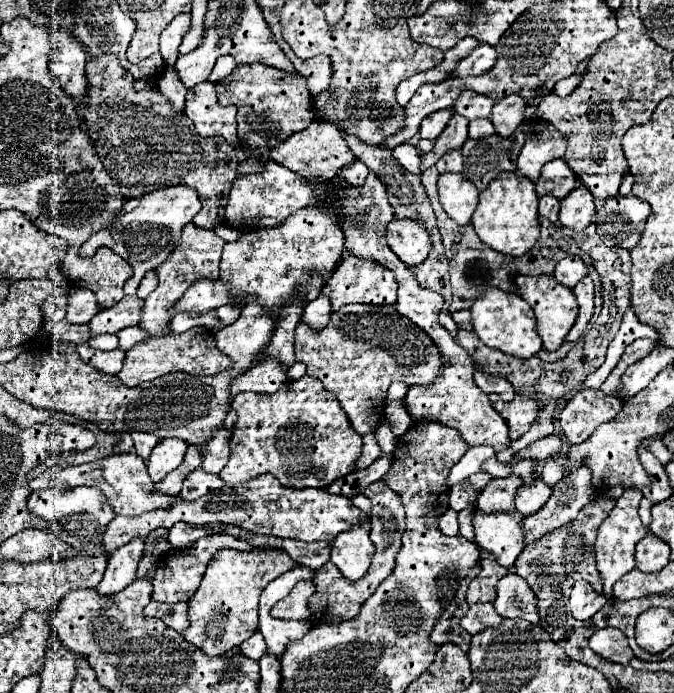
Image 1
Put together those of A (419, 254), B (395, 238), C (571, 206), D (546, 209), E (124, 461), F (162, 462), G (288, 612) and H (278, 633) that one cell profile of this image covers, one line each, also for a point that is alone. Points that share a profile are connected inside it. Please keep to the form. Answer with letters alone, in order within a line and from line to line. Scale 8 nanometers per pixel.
A B
C
D
E
F
G
H

